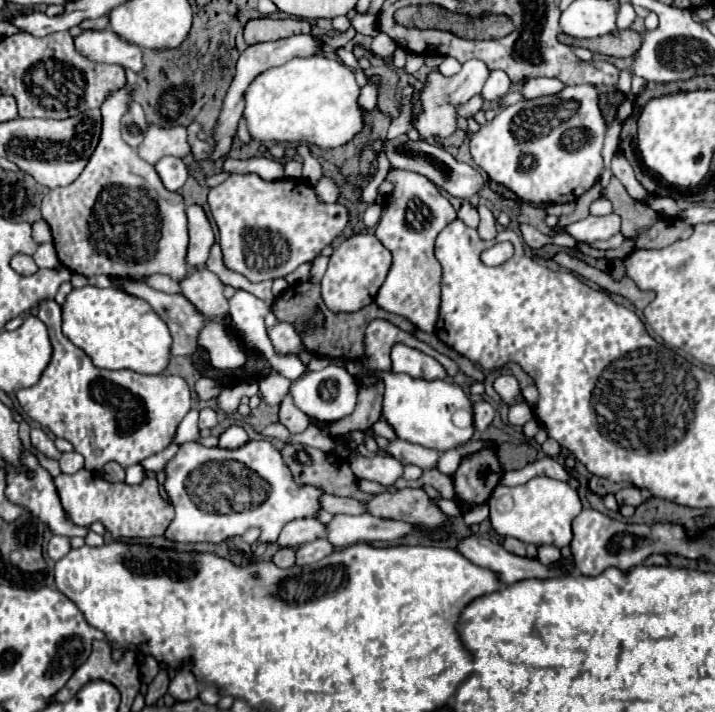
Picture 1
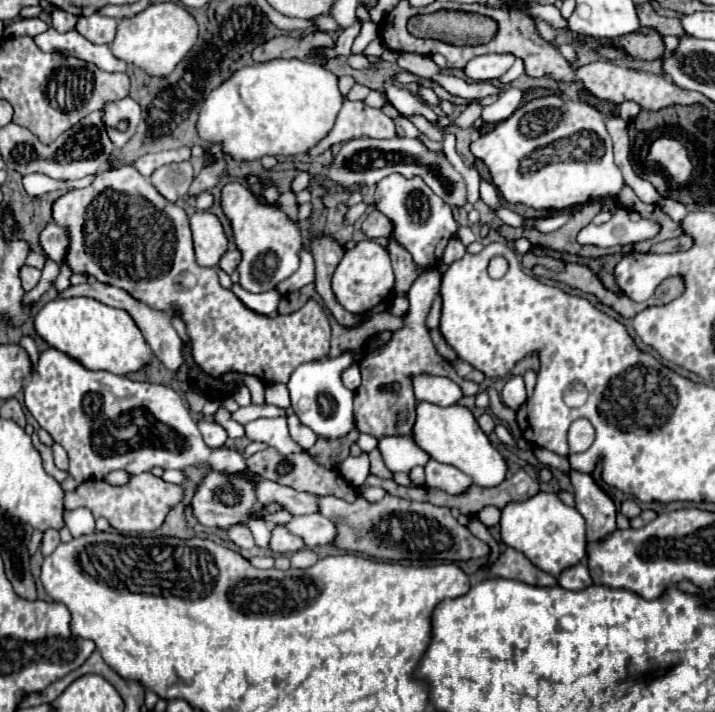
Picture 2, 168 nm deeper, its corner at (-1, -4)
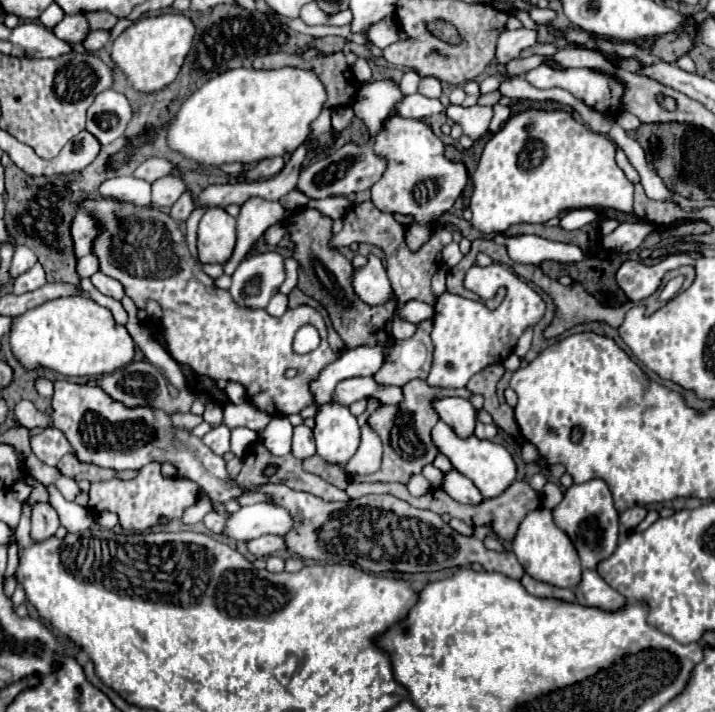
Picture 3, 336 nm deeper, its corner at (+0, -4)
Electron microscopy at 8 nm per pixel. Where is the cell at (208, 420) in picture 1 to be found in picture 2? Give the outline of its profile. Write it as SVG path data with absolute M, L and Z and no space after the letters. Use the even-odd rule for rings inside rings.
M200 421L198 429L200 429L202 439L204 439L204 443L208 447L222 447L226 443L226 439L228 439L226 431L218 423L204 423L204 421Z

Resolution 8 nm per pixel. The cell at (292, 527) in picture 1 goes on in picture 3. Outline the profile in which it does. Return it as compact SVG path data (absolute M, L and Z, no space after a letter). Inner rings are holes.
M261 535L257 539L247 541L247 549L255 557L269 557L269 555L285 549L285 543L283 543L283 537L279 537L279 535Z

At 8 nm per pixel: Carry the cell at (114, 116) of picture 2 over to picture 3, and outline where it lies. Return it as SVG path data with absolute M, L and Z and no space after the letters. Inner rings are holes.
M107 89L91 103L87 113L87 131L101 143L109 145L123 135L131 121L131 107L123 93Z

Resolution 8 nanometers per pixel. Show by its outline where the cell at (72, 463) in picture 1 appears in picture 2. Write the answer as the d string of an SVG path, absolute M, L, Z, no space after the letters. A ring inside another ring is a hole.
M54 445L52 449L54 449L54 463L56 463L56 467L62 469L62 471L68 471L68 455L66 455L64 447L62 445Z

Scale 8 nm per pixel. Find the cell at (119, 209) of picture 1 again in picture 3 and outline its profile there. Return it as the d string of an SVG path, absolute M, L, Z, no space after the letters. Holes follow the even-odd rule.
M87 199L83 207L91 211L103 227L93 247L93 253L101 261L101 271L117 279L125 295L129 295L139 309L143 309L147 299L161 305L163 339L169 355L177 363L189 365L195 373L211 379L241 383L247 401L273 417L297 415L313 405L309 383L317 379L333 359L339 359L339 353L331 351L327 343L327 327L319 311L301 305L289 309L283 317L271 317L265 309L239 307L227 291L215 287L213 279L197 267L179 225L157 207L139 209L113 199ZM307 323L319 331L321 345L307 355L297 355L291 347L293 335ZM289 367L297 369L293 379L285 379Z

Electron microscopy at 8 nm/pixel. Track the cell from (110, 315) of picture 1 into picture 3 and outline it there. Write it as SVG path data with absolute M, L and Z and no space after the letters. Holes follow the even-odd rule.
M83 295L57 297L15 317L9 331L9 345L15 359L27 371L43 367L57 371L61 377L107 375L125 367L135 353L129 331L115 323L109 309Z

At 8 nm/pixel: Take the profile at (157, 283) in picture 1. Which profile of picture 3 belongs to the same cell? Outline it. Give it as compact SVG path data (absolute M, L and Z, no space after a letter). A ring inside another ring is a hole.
M229 403L224 408L223 423L229 429L235 427L249 427L253 431L263 431L269 425L269 415L265 415L263 411L259 411L257 407L253 407L251 403L243 403L235 405Z

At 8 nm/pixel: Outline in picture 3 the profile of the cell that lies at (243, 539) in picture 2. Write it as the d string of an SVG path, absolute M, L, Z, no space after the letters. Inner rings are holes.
M209 513L203 517L203 525L211 531L211 533L223 533L223 525L225 525L225 517L219 513Z

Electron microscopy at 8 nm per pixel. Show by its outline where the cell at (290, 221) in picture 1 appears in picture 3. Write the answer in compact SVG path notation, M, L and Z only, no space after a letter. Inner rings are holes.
M275 251L241 261L231 277L229 293L239 307L263 309L285 279L283 257Z

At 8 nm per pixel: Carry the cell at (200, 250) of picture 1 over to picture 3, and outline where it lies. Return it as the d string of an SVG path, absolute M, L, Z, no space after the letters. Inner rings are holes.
M223 207L205 209L197 229L201 263L225 265L235 249L235 219Z

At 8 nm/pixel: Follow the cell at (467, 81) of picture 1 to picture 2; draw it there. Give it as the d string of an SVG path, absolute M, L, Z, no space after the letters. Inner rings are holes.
M480 55L464 67L464 73L472 81L494 81L510 69L514 59L514 55Z

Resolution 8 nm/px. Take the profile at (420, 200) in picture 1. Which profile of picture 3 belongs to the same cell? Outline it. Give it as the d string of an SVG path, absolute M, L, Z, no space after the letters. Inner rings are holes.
M389 117L379 133L375 135L375 151L387 161L385 175L371 187L371 199L377 209L387 211L387 213L403 213L403 215L413 215L415 223L407 227L407 243L413 251L417 251L429 237L431 237L431 221L443 215L453 207L457 197L463 193L469 175L463 163L453 163L445 157L445 145L435 137L433 129L425 121L415 121L415 119L401 119L401 117Z

